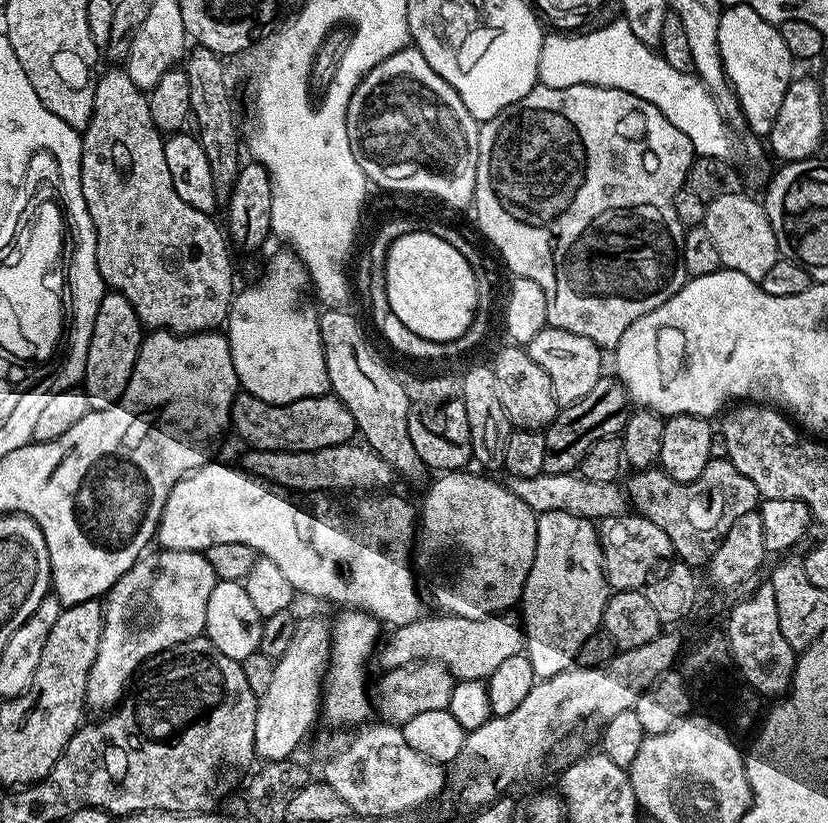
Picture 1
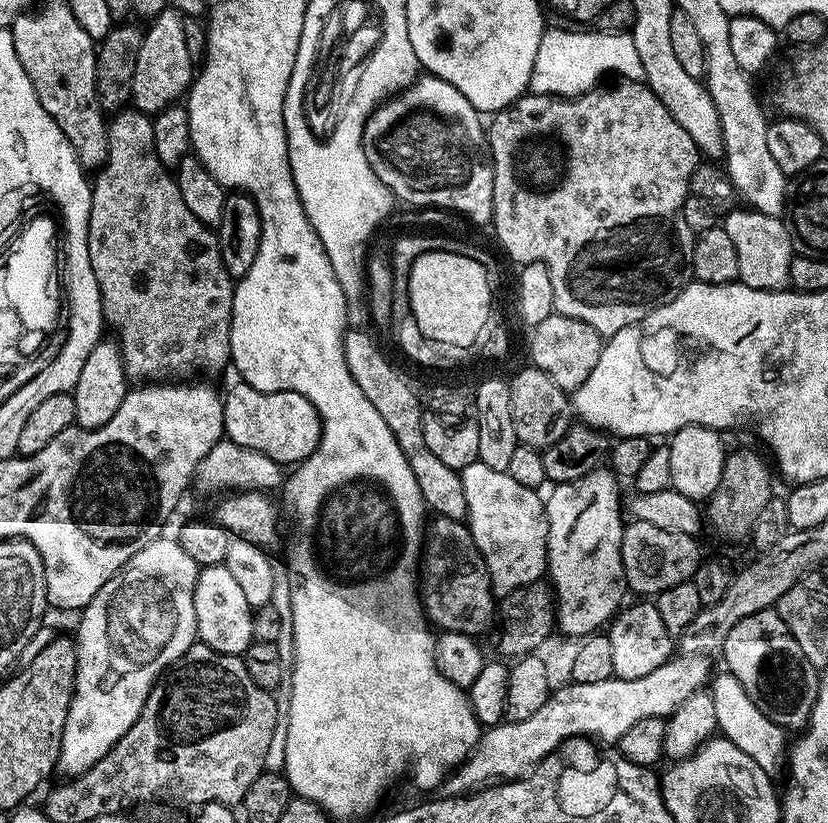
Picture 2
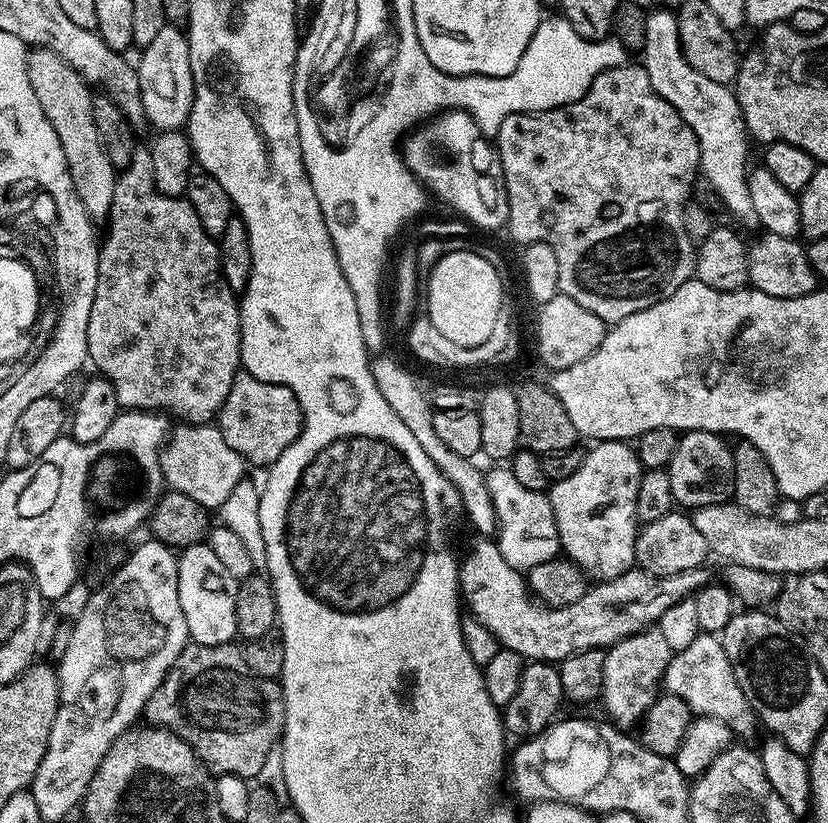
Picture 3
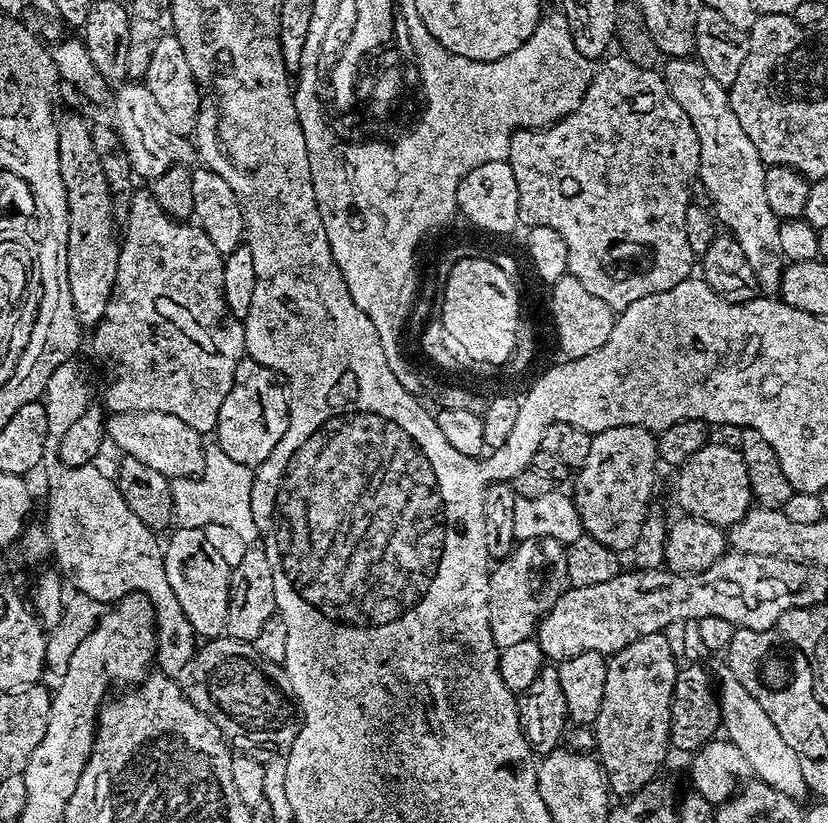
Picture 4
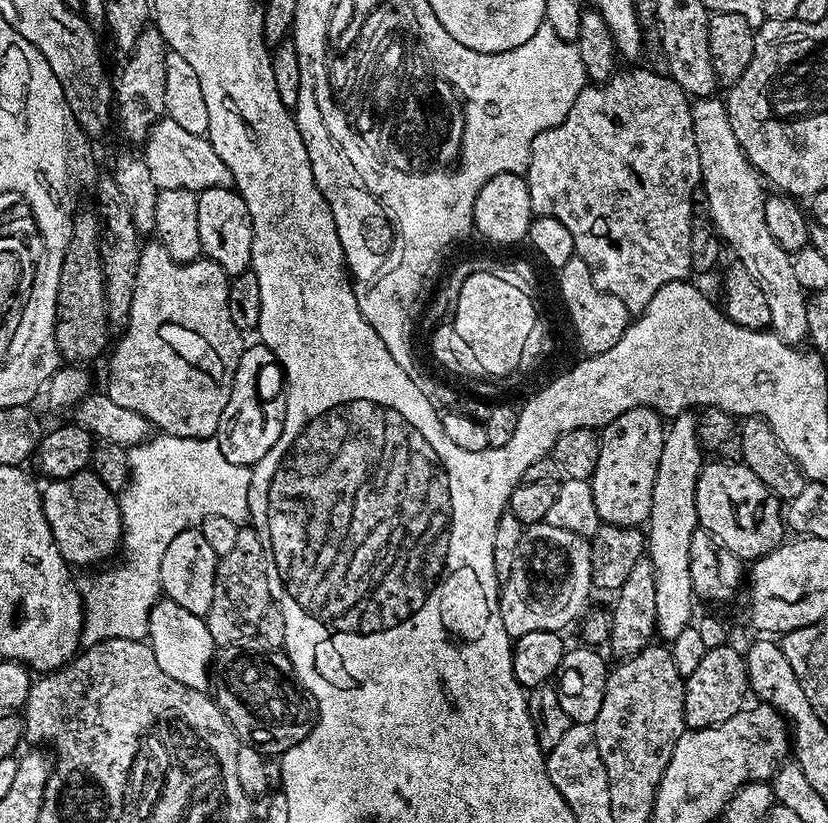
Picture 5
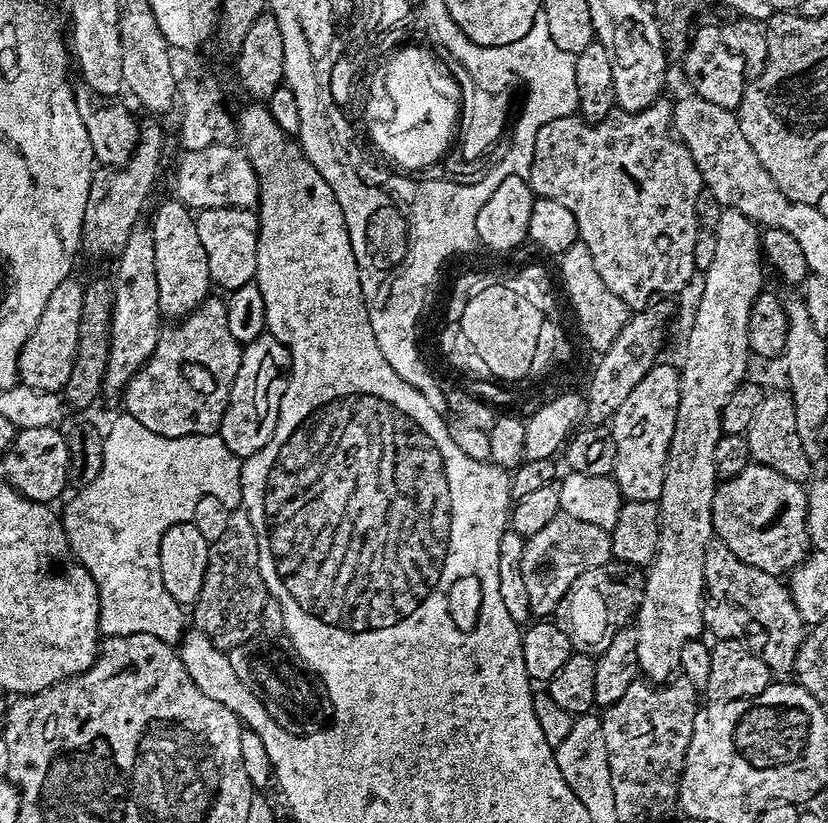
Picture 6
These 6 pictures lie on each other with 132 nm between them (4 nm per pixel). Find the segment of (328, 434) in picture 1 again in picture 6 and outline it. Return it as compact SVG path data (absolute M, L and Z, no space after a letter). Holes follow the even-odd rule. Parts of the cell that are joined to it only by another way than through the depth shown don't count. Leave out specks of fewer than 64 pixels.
M265 334L254 338L254 342L243 345L238 374L232 383L228 409L220 424L219 437L236 453L237 457L253 456L270 442L274 426L278 426L278 414L282 398L286 396L288 377L292 374L292 356L278 338Z

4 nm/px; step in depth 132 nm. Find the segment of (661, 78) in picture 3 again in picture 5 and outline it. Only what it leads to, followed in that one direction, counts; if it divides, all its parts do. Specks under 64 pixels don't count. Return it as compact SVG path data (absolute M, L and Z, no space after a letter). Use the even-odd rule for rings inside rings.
M715 95L705 96L692 104L692 129L700 159L702 196L704 192L708 199L707 215L721 241L732 247L736 255L733 257L746 266L746 270L750 270L750 278L762 286L762 294L766 294L766 302L770 305L771 331L782 338L782 342L803 345L808 340L809 293L794 275L792 256L774 242L774 234L770 234L770 226L766 226L766 188L762 176L748 160L747 152L734 134L727 103L716 99Z

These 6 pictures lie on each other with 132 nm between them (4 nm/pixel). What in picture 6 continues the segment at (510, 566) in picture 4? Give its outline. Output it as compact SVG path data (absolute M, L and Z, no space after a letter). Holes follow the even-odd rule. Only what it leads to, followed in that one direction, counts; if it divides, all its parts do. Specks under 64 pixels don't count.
M557 512L538 534L527 537L522 550L522 578L526 581L526 594L530 594L532 615L536 618L548 618L553 615L556 604L565 594L565 589L548 588L548 568L556 580L569 586L584 571L594 567L602 567L613 559L612 537L609 529L593 526L591 522L582 522L582 518L574 518L565 512Z

